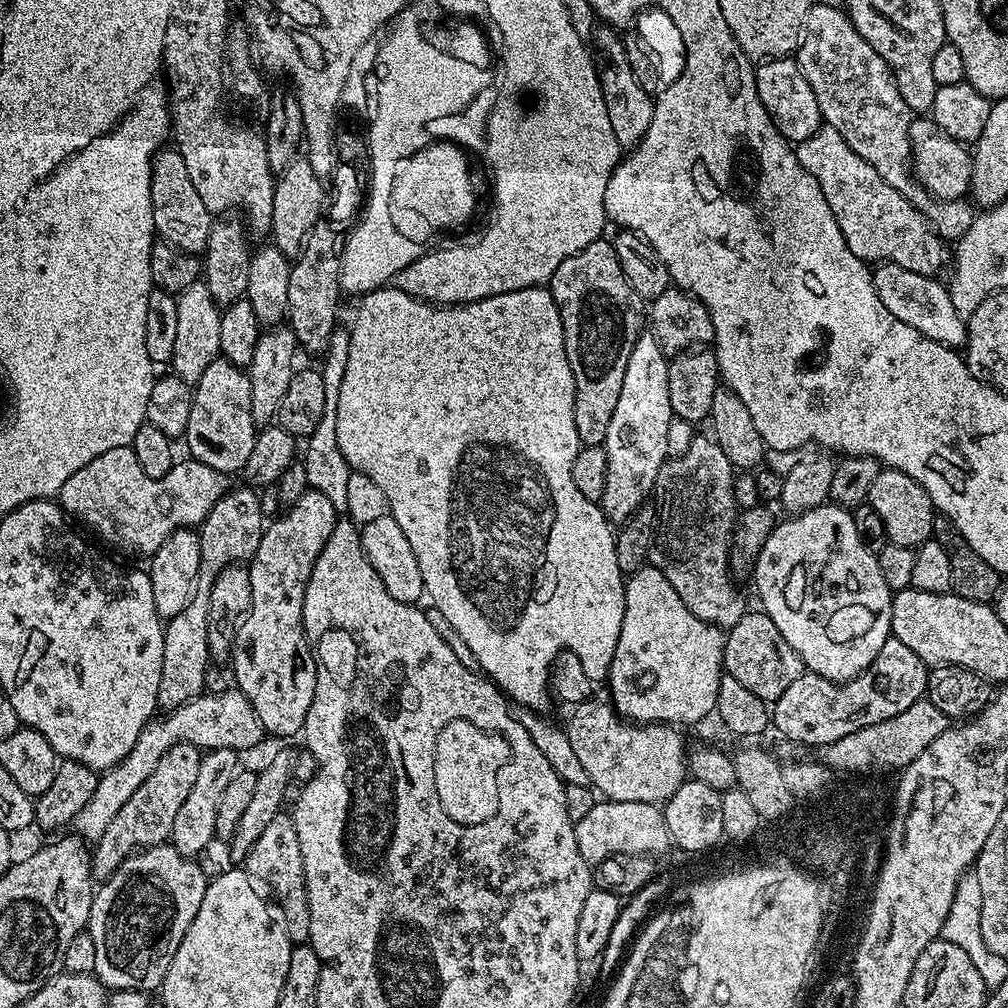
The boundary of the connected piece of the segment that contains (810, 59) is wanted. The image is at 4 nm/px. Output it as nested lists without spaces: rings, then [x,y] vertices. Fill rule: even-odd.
[[[813,3],[808,11],[804,38],[794,59],[802,74],[806,74],[810,86],[814,86],[823,123],[838,130],[854,154],[866,158],[887,184],[894,186],[894,190],[902,193],[923,216],[927,216],[945,241],[955,242],[970,230],[974,211],[967,199],[937,200],[916,179],[910,142],[914,113],[910,106],[906,106],[906,98],[898,94],[896,79],[888,69],[888,63],[876,53],[870,42],[866,42],[866,38],[862,38],[862,34],[858,34],[843,7]]]

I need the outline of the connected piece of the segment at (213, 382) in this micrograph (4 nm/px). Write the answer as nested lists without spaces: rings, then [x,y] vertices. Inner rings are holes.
[[[218,358],[206,366],[202,378],[194,386],[192,405],[190,406],[190,422],[186,426],[183,439],[188,440],[191,459],[202,462],[206,466],[214,466],[214,470],[229,474],[239,473],[250,458],[250,450],[254,450],[257,424],[251,414],[250,378],[245,369],[231,364],[228,360]]]

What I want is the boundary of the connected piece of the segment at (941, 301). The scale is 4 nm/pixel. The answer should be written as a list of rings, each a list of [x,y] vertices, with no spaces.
[[[887,262],[881,263],[879,267],[875,269],[872,273],[872,281],[874,282],[874,286],[878,290],[878,296],[882,298],[882,304],[886,306],[888,310],[890,310],[890,314],[894,314],[898,317],[902,322],[906,322],[906,326],[914,326],[914,330],[918,330],[925,336],[926,338],[930,338],[934,342],[938,342],[939,344],[945,344],[947,348],[955,348],[957,350],[963,349],[968,342],[968,326],[965,320],[965,317],[960,316],[958,314],[958,310],[954,310],[954,302],[950,298],[950,294],[948,293],[947,287],[942,283],[939,284],[939,279],[936,276],[923,276],[922,274],[918,274],[914,270],[906,270],[905,268],[899,268],[897,264],[889,264]]]

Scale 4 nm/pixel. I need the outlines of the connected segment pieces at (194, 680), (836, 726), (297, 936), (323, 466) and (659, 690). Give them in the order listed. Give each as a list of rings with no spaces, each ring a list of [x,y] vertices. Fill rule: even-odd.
[[[233,487],[221,500],[214,504],[214,510],[198,526],[200,557],[198,558],[198,578],[194,578],[194,594],[190,602],[174,618],[164,624],[164,645],[162,646],[162,678],[158,682],[157,705],[171,710],[190,702],[205,691],[204,675],[208,672],[210,657],[206,642],[206,625],[210,619],[210,590],[214,590],[214,580],[222,570],[232,564],[251,561],[258,542],[266,527],[266,513],[261,498],[251,487]]]
[[[891,635],[882,650],[878,650],[878,658],[853,680],[840,683],[805,670],[783,692],[782,698],[773,701],[770,722],[786,739],[801,740],[813,750],[819,750],[838,742],[838,738],[846,738],[846,734],[894,718],[902,714],[902,710],[914,706],[914,702],[925,699],[929,671],[929,665],[918,658],[910,646],[902,646],[902,642]]]
[[[281,814],[274,818],[274,822],[266,825],[266,830],[262,830],[258,842],[250,846],[250,854],[243,860],[242,867],[257,881],[265,880],[269,890],[276,895],[276,900],[280,903],[280,912],[284,915],[282,927],[293,945],[307,944],[310,934],[310,902],[306,898],[302,848],[298,846],[298,830],[294,830],[291,815]]]
[[[337,326],[330,334],[328,351],[323,353],[324,365],[319,369],[322,374],[322,386],[326,389],[326,406],[322,414],[322,422],[314,426],[314,430],[306,438],[302,448],[302,463],[306,470],[308,487],[313,492],[323,494],[336,507],[337,513],[346,513],[346,489],[352,469],[348,467],[342,450],[338,450],[338,390],[342,390],[342,377],[346,374],[346,358],[350,355],[350,331],[347,327]]]
[[[647,564],[631,573],[625,581],[622,630],[619,631],[615,658],[611,660],[607,683],[613,709],[635,723],[694,724],[715,711],[718,686],[724,675],[723,629],[706,623],[686,609],[669,580],[656,565]]]

